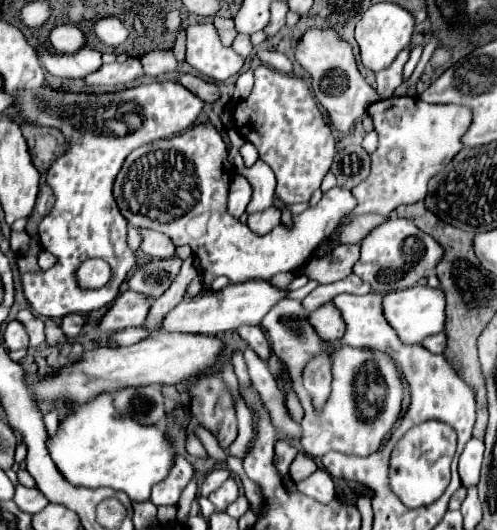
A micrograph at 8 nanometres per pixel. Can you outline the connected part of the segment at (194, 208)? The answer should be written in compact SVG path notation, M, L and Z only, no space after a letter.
M199 123L173 139L161 139L129 153L121 171L115 177L113 197L121 215L127 219L129 225L155 229L169 235L175 245L189 245L193 249L193 255L199 257L201 275L207 287L219 275L225 275L231 283L239 283L241 279L253 279L253 277L271 279L281 271L293 271L293 269L297 271L303 263L309 261L319 243L333 233L341 217L355 207L355 199L349 189L333 187L327 193L323 193L321 201L315 207L309 207L301 215L295 215L293 229L277 225L267 235L255 235L247 225L241 225L225 209L229 181L231 181L231 165L227 159L227 145L223 143L221 135L211 123Z

